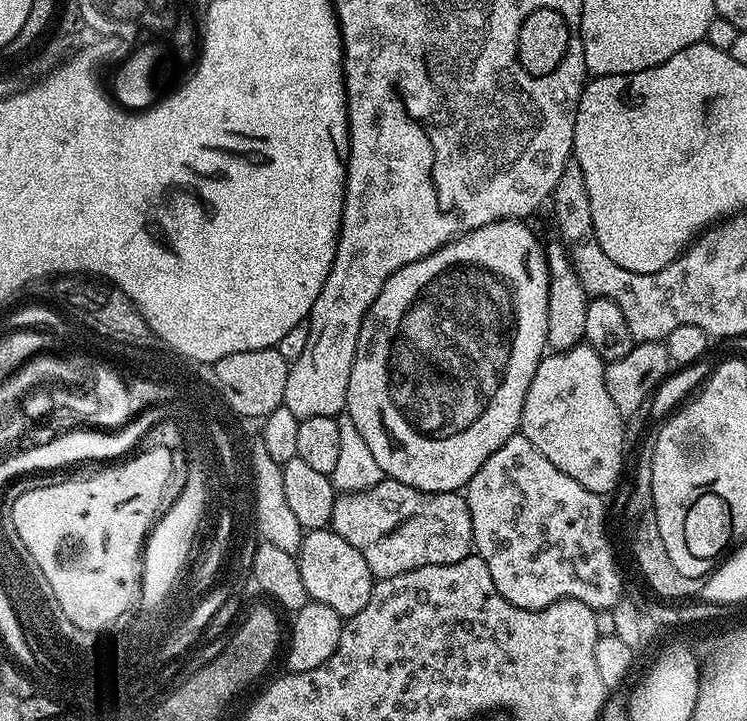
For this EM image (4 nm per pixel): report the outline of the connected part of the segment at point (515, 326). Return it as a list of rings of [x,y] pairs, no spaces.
[[[524,220],[490,222],[486,226],[478,226],[478,230],[470,230],[466,235],[458,237],[457,240],[452,240],[449,244],[443,244],[441,248],[426,254],[424,258],[418,258],[416,262],[410,262],[406,266],[402,266],[394,274],[390,274],[390,278],[382,286],[378,298],[370,306],[370,310],[362,322],[362,330],[358,334],[354,366],[350,370],[350,386],[346,390],[346,415],[354,422],[354,426],[358,426],[358,434],[362,434],[363,440],[366,441],[366,446],[370,446],[370,454],[374,454],[374,459],[377,460],[378,466],[382,466],[387,479],[397,480],[406,486],[414,486],[423,492],[460,492],[470,482],[470,478],[474,478],[474,474],[478,474],[478,470],[482,470],[486,458],[490,458],[490,454],[494,454],[494,450],[498,450],[503,446],[511,436],[519,433],[522,406],[526,402],[526,390],[530,390],[530,382],[534,378],[534,370],[538,370],[540,360],[546,355],[546,349],[548,348],[548,282],[550,279],[548,274],[548,258],[545,245],[543,243],[540,245],[539,238],[526,225],[527,223]]]

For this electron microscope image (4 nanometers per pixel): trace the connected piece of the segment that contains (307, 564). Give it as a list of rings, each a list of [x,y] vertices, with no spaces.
[[[331,527],[305,531],[304,541],[295,558],[309,601],[330,606],[330,610],[338,610],[338,614],[345,618],[358,614],[358,610],[370,602],[374,577],[370,566],[366,566],[366,558],[362,558],[362,554]]]

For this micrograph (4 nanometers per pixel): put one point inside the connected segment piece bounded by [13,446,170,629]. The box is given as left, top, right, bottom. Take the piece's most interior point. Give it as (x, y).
(88, 536)

